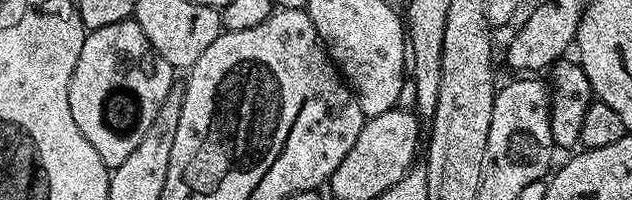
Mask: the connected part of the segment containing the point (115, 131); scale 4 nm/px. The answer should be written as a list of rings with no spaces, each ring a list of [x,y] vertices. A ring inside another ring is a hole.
[[[135,19],[98,27],[85,36],[82,55],[78,55],[78,67],[74,67],[74,75],[70,79],[70,115],[74,115],[78,131],[90,139],[90,147],[98,151],[102,163],[109,171],[121,165],[130,151],[142,143],[142,135],[146,135],[150,123],[154,123],[158,115],[158,107],[166,103],[166,95],[172,90],[172,76],[172,65],[152,50],[146,35],[142,35],[142,27],[138,27]]]

